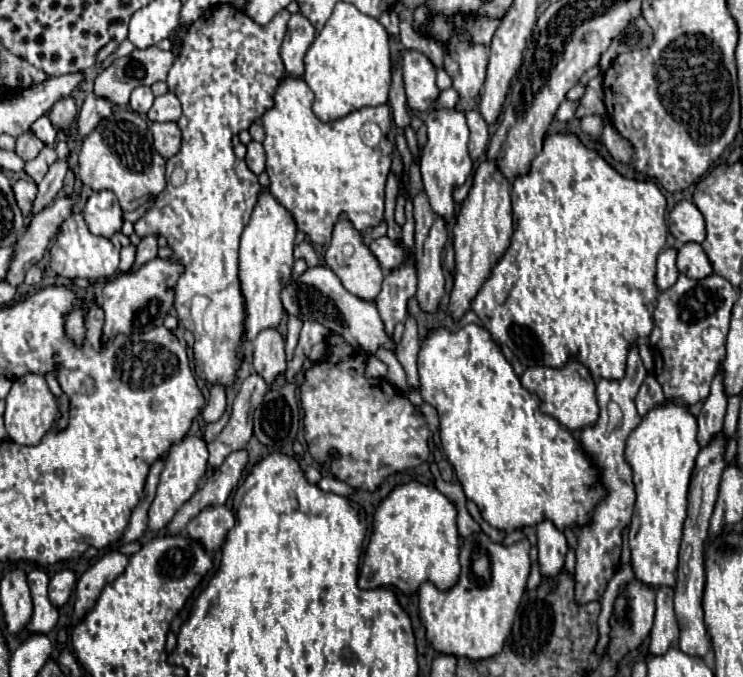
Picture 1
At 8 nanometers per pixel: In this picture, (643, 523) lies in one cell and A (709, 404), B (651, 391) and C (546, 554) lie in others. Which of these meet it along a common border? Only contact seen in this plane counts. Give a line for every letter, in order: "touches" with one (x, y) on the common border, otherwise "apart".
A: touches (697, 433)
B: touches (653, 407)
C: apart

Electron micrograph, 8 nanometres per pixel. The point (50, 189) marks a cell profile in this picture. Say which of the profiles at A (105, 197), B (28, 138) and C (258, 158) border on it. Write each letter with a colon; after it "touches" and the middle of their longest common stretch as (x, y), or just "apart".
A: apart
B: apart
C: apart

